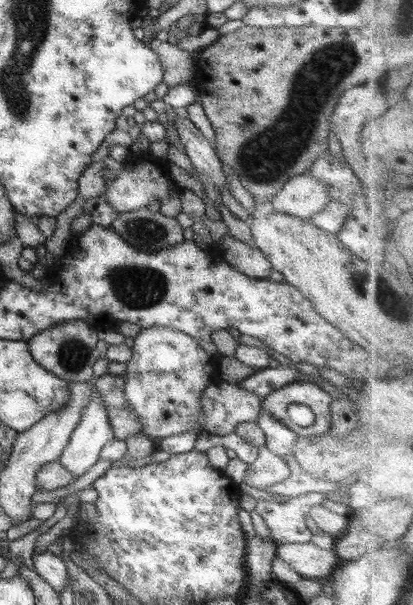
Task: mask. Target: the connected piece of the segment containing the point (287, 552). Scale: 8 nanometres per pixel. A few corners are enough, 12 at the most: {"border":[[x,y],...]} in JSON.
{"border":[[312,542],[279,544],[276,557],[309,579],[340,565],[332,550]]}

